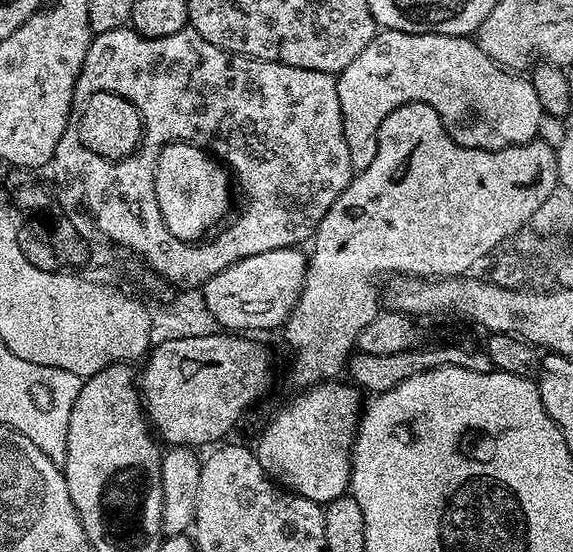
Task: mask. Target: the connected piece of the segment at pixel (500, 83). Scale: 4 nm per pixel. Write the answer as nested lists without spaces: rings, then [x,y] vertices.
[[[380,29],[358,54],[357,60],[353,60],[353,64],[337,76],[337,100],[341,100],[345,144],[349,144],[349,160],[355,172],[373,164],[373,156],[377,156],[377,132],[381,128],[381,120],[385,120],[393,108],[401,108],[401,104],[429,104],[429,108],[438,112],[441,124],[454,142],[465,148],[482,150],[500,150],[536,141],[539,137],[538,124],[544,116],[543,105],[541,100],[537,100],[530,77],[520,76],[497,65],[479,47],[478,41],[458,34],[410,34]]]

